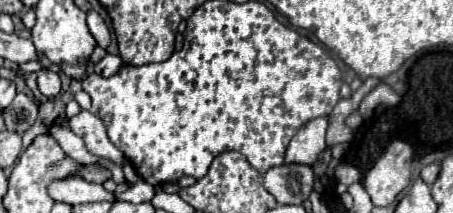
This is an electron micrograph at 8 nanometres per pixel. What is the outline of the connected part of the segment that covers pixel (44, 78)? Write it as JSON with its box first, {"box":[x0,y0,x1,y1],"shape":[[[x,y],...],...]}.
{"box":[36,69,60,97],"shape":[[[52,69],[40,71],[36,83],[38,83],[40,93],[46,95],[46,97],[54,97],[54,95],[60,93],[60,77],[58,77],[58,73],[52,71]]]}

